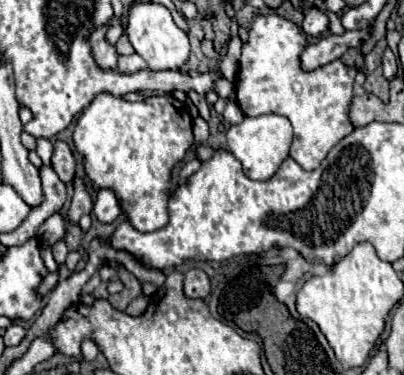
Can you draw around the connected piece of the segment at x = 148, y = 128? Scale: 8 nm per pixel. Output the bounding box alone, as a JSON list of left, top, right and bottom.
[73,92,193,232]

